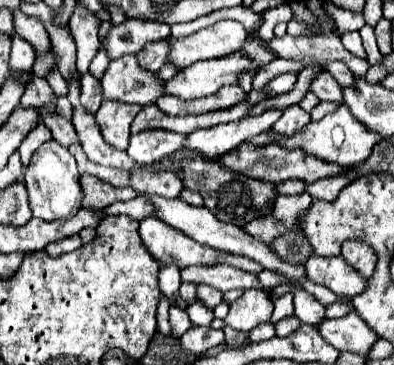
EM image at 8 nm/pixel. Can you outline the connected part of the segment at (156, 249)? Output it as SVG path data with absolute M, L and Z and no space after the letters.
M144 218L140 220L140 238L142 238L142 244L144 248L152 254L152 258L158 262L158 264L174 264L178 268L186 268L186 266L210 266L210 264L228 264L228 266L236 266L240 270L246 270L246 272L252 272L252 274L258 274L262 272L262 268L252 262L250 258L246 256L236 256L236 254L228 254L228 252L222 252L222 250L212 250L208 246L202 246L198 242L194 242L192 238L188 238L184 232L168 226L166 222L158 220L158 218Z

